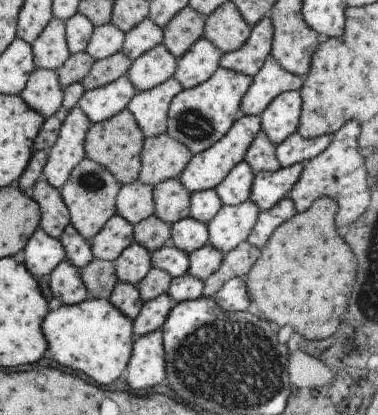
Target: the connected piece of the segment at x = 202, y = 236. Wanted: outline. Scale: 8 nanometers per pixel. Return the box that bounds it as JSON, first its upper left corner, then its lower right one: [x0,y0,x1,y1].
[169,217,207,254]

